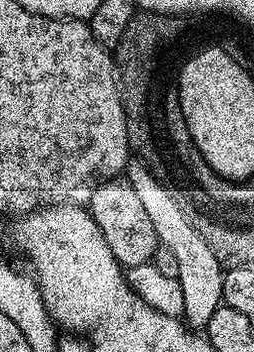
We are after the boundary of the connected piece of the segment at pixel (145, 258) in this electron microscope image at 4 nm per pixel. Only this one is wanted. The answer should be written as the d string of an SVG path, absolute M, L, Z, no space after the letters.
M111 179L102 182L94 188L88 208L96 227L100 227L105 241L108 242L108 251L112 251L119 265L132 270L153 262L154 253L159 246L158 236L129 181Z

